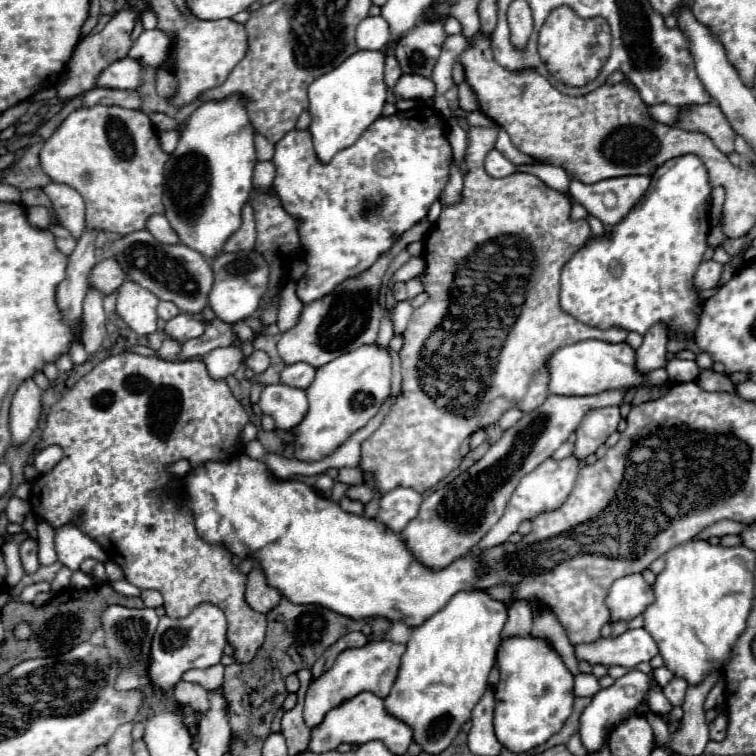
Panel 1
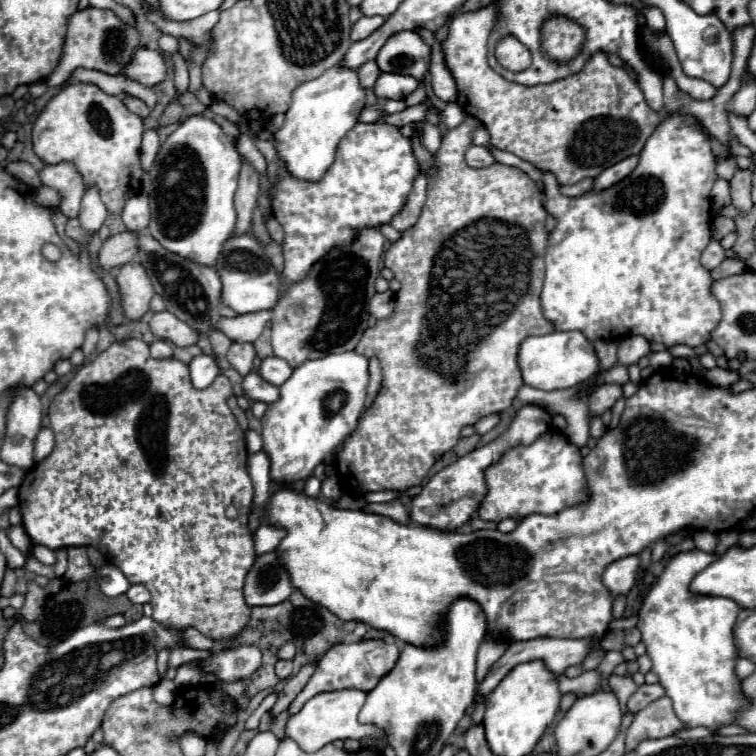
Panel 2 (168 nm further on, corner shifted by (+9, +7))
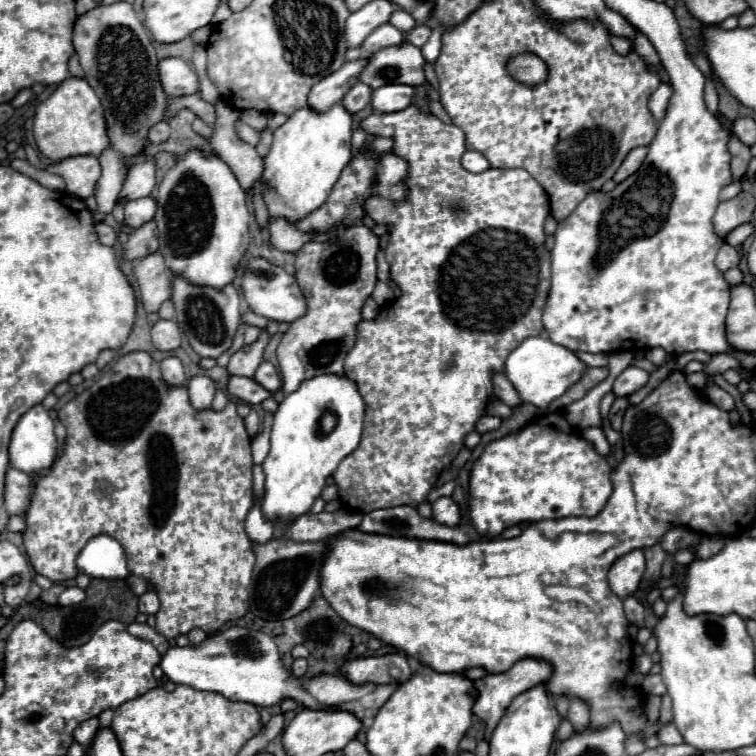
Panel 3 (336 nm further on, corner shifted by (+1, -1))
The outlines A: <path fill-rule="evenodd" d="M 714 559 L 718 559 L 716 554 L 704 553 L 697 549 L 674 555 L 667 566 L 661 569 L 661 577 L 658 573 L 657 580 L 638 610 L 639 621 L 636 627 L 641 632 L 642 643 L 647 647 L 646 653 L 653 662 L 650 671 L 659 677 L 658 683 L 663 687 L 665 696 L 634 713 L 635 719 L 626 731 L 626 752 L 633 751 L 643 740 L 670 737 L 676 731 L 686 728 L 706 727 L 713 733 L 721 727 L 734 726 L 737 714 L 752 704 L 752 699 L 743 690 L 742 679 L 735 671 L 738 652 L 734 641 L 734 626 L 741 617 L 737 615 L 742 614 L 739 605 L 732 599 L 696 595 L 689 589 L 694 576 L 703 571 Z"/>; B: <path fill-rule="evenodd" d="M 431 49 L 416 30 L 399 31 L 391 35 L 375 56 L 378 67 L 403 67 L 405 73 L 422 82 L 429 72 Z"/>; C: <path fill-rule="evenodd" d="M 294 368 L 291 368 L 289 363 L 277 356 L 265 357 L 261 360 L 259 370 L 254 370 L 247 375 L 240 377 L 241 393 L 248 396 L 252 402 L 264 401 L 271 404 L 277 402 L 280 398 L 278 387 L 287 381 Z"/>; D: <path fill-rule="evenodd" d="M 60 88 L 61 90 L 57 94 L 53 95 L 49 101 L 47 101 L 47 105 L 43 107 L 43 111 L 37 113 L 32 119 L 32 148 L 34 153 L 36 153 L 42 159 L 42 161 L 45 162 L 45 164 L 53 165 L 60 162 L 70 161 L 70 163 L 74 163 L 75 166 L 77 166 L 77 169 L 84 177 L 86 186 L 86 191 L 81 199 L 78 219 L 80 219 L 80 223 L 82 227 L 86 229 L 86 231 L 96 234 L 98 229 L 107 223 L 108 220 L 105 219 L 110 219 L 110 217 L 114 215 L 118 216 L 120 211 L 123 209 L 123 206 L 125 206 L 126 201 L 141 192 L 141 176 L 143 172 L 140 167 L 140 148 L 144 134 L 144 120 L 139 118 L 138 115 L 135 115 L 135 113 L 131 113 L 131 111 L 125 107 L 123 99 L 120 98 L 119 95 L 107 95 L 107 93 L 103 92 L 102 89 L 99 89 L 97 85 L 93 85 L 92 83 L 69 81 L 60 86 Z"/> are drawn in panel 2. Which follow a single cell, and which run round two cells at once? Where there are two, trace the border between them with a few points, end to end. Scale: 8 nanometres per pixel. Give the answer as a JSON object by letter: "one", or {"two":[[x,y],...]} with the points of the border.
{"A":{"two":[[665,696],[670,699],[674,714],[686,727]]},"B":"one","C":{"two":[[256,372],[267,381],[277,387]]},"D":{"two":[[86,188],[92,185],[97,187],[99,197],[111,215]]}}

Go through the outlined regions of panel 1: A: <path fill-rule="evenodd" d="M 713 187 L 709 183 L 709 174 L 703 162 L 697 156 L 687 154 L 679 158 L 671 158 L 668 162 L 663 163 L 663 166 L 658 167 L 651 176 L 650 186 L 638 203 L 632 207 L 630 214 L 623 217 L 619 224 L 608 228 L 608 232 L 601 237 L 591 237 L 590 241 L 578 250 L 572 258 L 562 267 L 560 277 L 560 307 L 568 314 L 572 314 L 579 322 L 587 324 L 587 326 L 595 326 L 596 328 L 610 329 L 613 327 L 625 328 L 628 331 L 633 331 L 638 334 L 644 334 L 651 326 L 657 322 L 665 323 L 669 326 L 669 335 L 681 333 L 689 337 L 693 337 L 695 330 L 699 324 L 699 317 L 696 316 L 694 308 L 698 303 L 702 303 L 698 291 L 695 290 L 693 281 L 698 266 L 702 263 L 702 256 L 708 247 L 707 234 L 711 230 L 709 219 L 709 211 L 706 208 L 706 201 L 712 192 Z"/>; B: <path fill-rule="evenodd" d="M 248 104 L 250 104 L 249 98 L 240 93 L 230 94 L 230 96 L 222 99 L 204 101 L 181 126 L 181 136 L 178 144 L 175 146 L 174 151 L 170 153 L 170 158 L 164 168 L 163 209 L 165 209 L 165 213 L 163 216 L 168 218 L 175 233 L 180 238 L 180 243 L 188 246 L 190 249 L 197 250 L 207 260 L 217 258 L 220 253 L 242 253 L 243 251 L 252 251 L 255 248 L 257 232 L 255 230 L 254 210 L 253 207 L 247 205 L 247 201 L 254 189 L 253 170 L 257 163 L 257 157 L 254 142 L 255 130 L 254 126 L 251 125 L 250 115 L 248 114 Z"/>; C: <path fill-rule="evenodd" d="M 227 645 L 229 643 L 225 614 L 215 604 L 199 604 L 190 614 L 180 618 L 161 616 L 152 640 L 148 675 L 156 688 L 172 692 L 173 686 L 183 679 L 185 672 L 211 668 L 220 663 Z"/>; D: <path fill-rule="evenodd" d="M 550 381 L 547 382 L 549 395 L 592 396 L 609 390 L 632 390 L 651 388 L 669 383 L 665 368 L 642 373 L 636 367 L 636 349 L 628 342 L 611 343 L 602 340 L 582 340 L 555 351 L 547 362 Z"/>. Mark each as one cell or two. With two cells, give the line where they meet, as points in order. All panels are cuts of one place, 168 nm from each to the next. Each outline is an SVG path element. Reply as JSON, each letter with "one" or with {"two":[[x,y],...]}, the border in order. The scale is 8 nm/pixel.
{"A":"one","B":{"two":[[246,205],[240,212],[240,225],[225,240],[221,247],[221,252]]},"C":"one","D":"one"}

